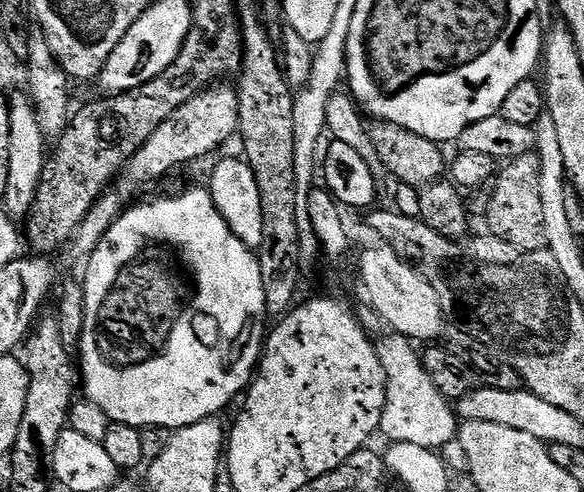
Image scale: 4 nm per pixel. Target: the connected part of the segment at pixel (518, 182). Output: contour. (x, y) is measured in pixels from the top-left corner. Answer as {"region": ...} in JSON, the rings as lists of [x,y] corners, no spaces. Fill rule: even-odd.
{"region":[[[530,153],[508,160],[500,168],[492,187],[493,196],[489,199],[488,234],[524,251],[542,250],[546,242],[543,233],[543,201],[539,197],[539,157],[537,154]]]}

